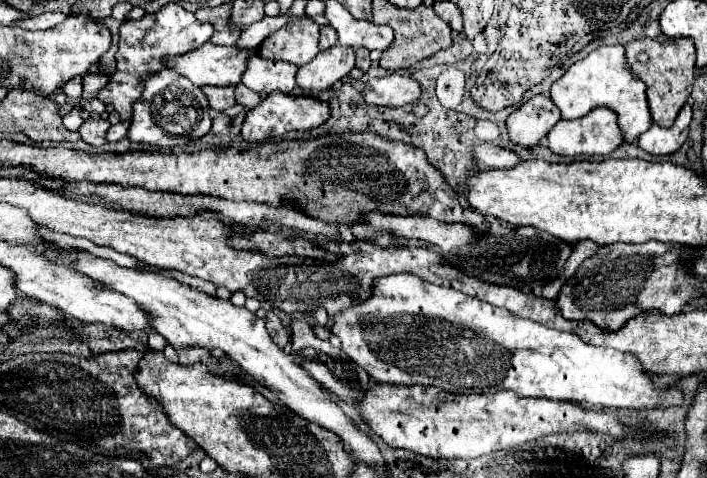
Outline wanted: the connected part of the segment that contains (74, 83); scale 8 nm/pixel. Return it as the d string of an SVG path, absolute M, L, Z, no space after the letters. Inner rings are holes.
M76 76L73 79L67 81L62 90L70 97L79 98L82 93L82 76Z

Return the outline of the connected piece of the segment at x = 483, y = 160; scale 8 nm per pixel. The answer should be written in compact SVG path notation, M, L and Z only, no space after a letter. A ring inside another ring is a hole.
M481 143L473 147L471 155L481 167L513 167L519 161L515 153L507 149L499 149L493 143Z

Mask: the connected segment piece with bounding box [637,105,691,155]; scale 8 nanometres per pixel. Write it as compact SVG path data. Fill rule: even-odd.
M685 105L679 117L675 119L673 127L663 129L659 125L653 125L649 131L645 131L645 135L639 137L637 145L651 155L671 155L685 143L689 133L689 121L691 121L691 107Z

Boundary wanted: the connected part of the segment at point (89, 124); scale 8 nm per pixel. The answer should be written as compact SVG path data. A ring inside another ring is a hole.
M89 117L83 121L83 125L79 127L79 135L85 143L93 145L93 147L101 147L107 139L105 133L109 129L109 121L99 119L99 117Z

